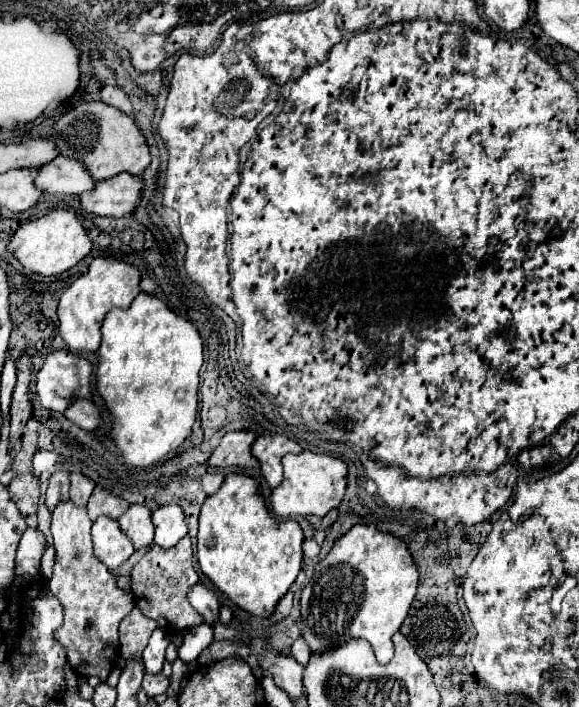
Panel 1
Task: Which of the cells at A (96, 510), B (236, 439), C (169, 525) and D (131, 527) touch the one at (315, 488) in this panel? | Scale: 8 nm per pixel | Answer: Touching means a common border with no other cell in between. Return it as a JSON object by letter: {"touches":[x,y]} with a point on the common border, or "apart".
{"A":"apart","B":"apart","C":"apart","D":"apart"}

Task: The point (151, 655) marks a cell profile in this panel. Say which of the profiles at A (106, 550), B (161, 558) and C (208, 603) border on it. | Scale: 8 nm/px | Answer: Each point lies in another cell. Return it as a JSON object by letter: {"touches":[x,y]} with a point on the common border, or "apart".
{"A":"apart","B":{"touches":[165,630]},"C":"apart"}

